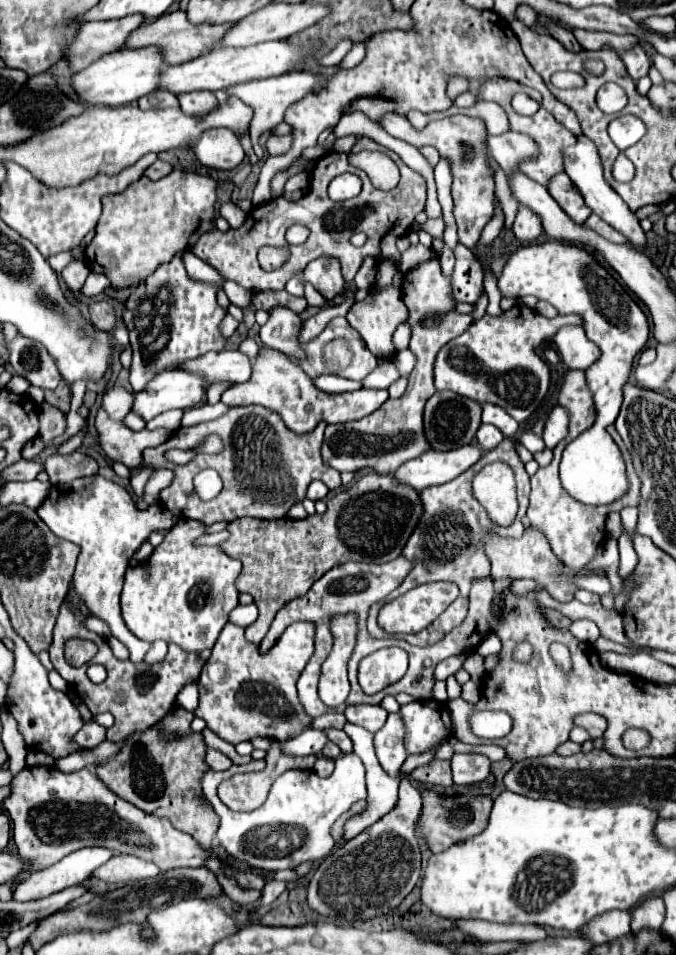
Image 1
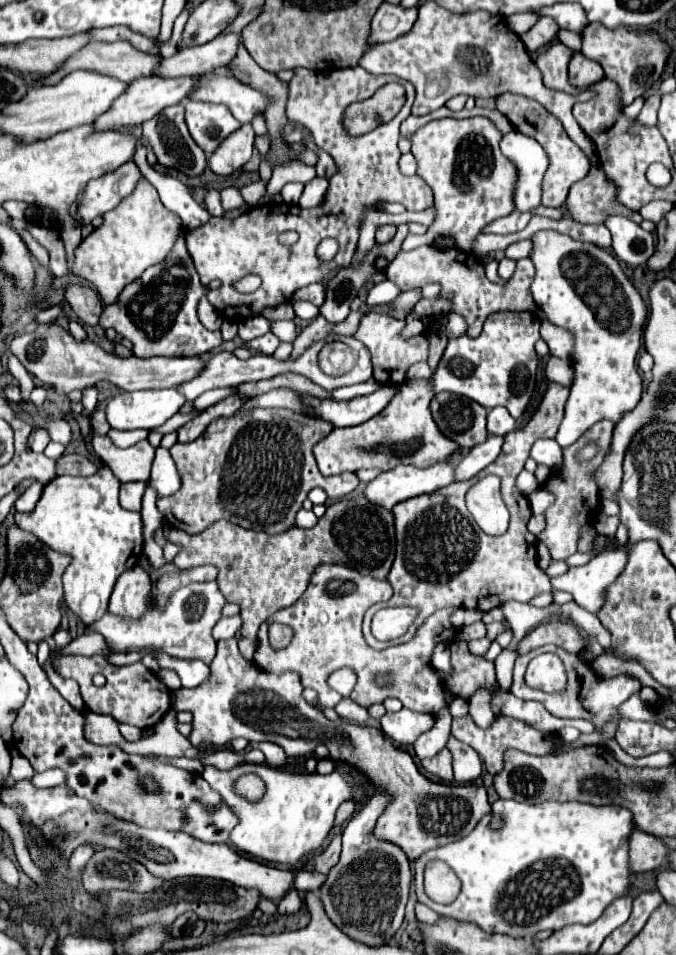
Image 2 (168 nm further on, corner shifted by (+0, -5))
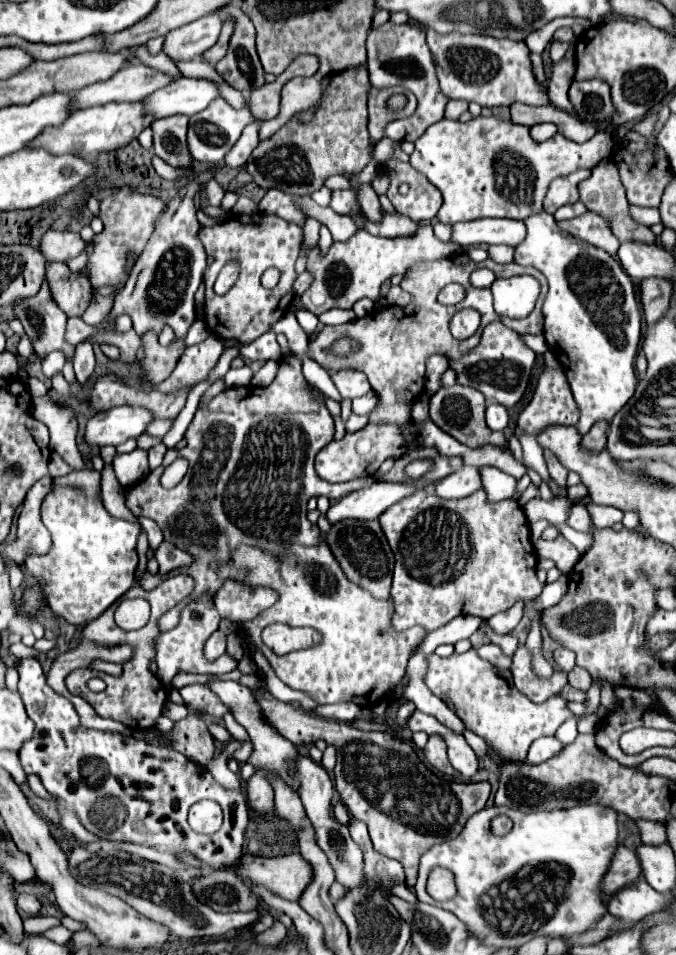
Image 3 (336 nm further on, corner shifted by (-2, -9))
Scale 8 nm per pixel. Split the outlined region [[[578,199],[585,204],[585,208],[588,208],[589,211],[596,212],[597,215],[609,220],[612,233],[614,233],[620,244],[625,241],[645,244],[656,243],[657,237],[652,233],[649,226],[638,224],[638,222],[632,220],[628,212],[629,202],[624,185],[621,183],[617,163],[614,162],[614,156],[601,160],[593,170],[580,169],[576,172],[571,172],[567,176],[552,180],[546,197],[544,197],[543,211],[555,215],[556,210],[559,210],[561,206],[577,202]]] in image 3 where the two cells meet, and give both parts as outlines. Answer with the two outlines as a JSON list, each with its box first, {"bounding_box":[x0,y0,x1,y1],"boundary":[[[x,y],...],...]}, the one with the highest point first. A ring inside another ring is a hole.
[{"bounding_box":[579,156,657,244],"boundary":[[[614,156],[604,158],[591,170],[590,176],[579,185],[579,194],[579,200],[585,204],[585,208],[609,220],[612,233],[614,233],[620,244],[625,241],[645,244],[656,243],[657,237],[652,233],[649,226],[638,224],[638,222],[632,220],[628,212],[629,202],[624,185],[621,183],[617,163],[614,162]]]},{"bounding_box":[543,169,591,215],"boundary":[[[580,169],[552,180],[544,197],[543,211],[555,215],[561,206],[577,202],[580,198],[579,185],[590,176],[590,173],[591,170]]]}]

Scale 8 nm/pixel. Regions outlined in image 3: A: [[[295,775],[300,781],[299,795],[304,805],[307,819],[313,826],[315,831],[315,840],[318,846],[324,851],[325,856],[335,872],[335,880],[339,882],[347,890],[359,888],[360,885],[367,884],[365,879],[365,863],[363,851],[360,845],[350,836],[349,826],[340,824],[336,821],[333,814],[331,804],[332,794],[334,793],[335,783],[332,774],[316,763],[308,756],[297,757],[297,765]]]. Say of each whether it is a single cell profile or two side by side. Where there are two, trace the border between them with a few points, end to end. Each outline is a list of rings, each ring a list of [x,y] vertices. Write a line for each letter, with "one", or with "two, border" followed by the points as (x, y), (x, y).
A: one

